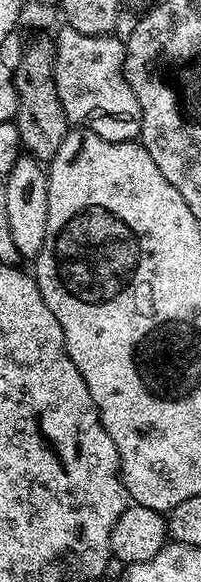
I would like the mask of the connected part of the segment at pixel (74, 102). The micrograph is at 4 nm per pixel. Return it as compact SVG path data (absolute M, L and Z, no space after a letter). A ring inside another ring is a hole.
M63 27L60 28L59 34L54 34L53 40L55 43L55 82L57 83L57 95L61 99L61 107L65 111L68 122L72 126L82 127L93 131L97 135L101 135L101 139L109 139L110 141L134 141L142 134L143 124L141 123L141 103L137 103L137 95L133 95L133 87L129 87L127 76L123 68L125 67L125 59L127 58L127 46L122 40L118 41L118 36L108 35L83 35L81 31L73 31L72 29Z

